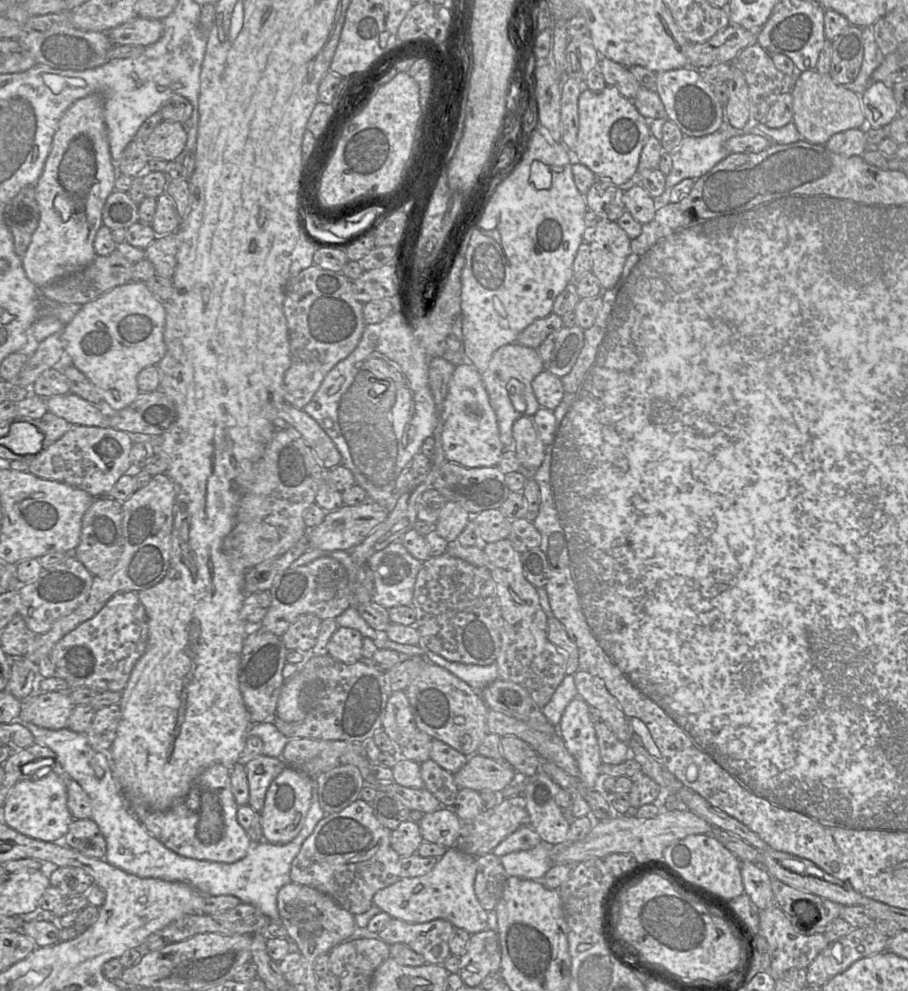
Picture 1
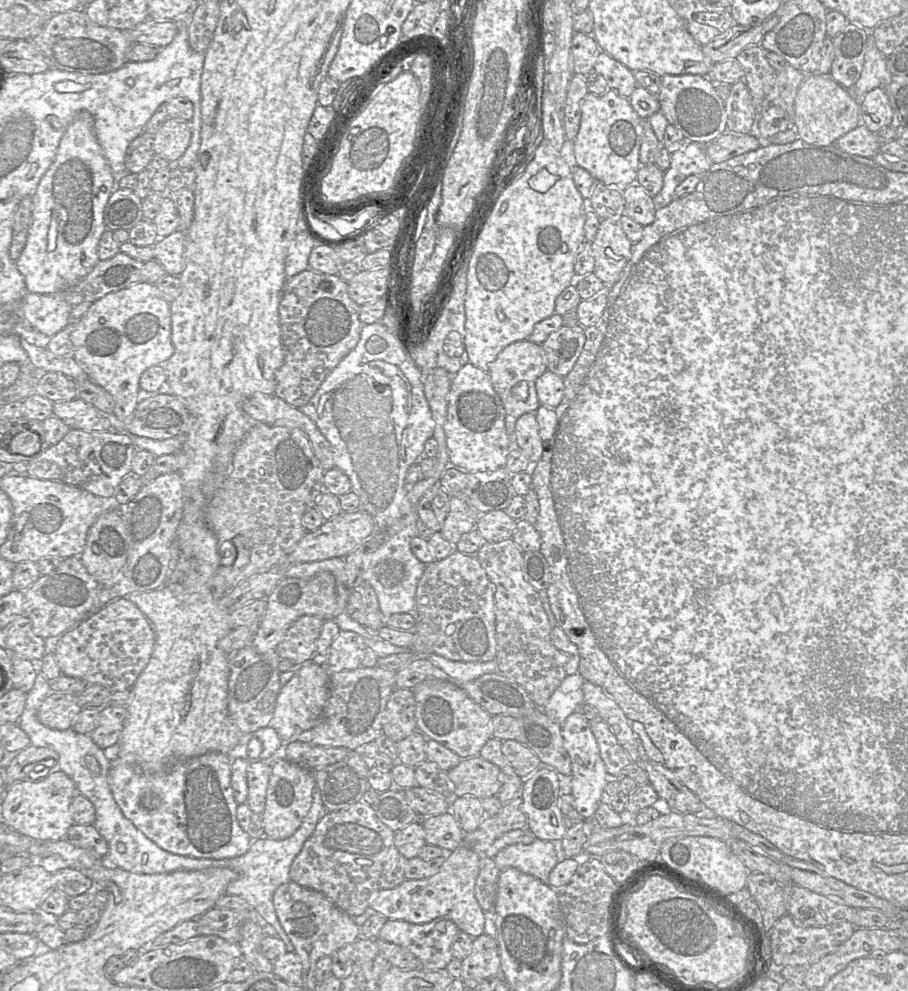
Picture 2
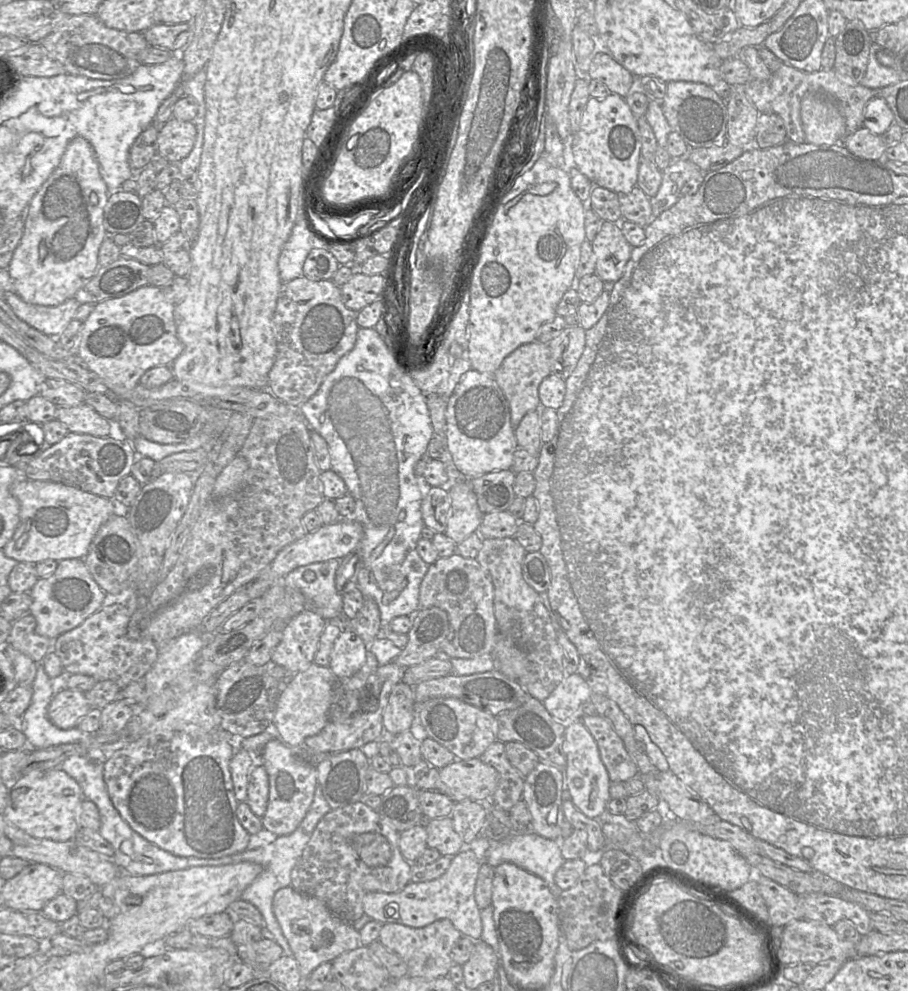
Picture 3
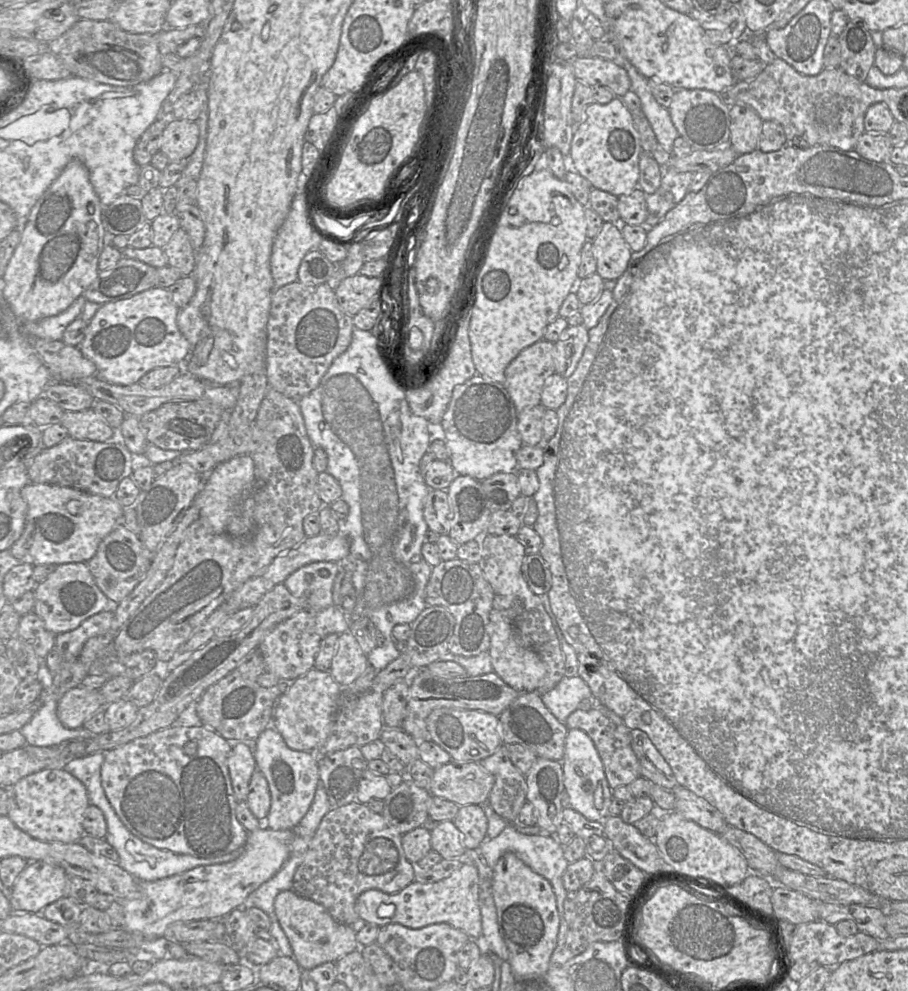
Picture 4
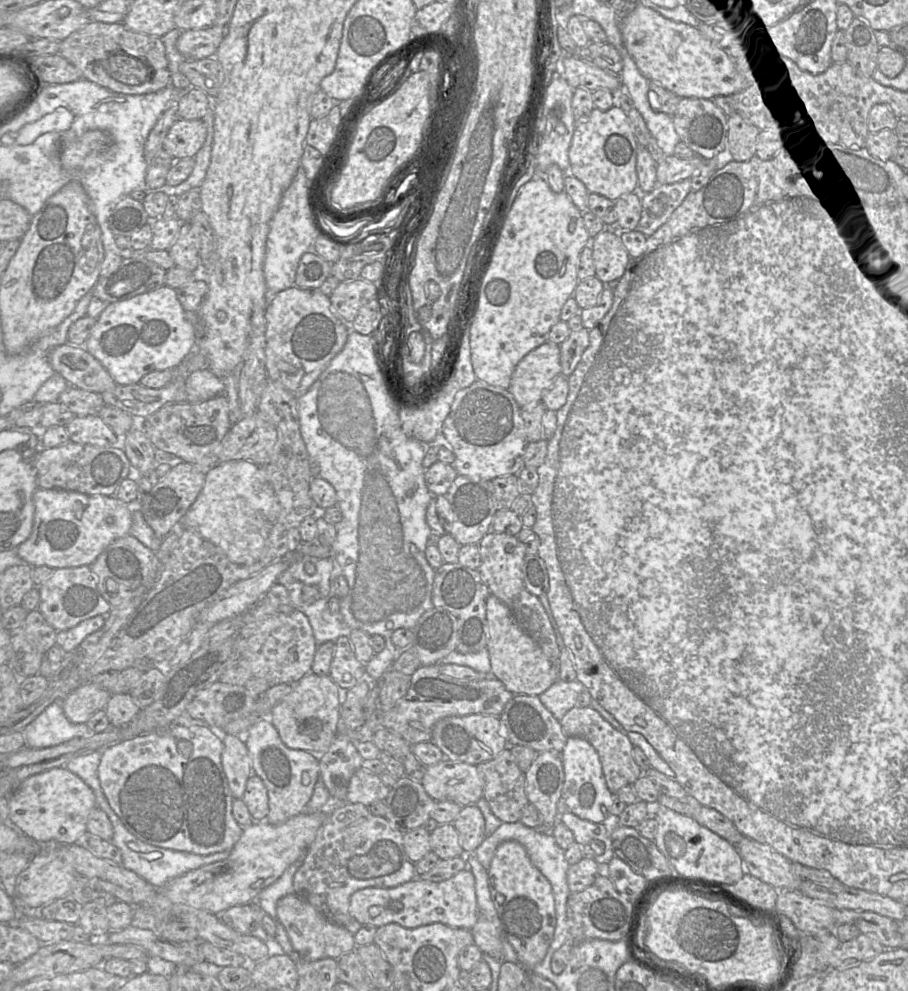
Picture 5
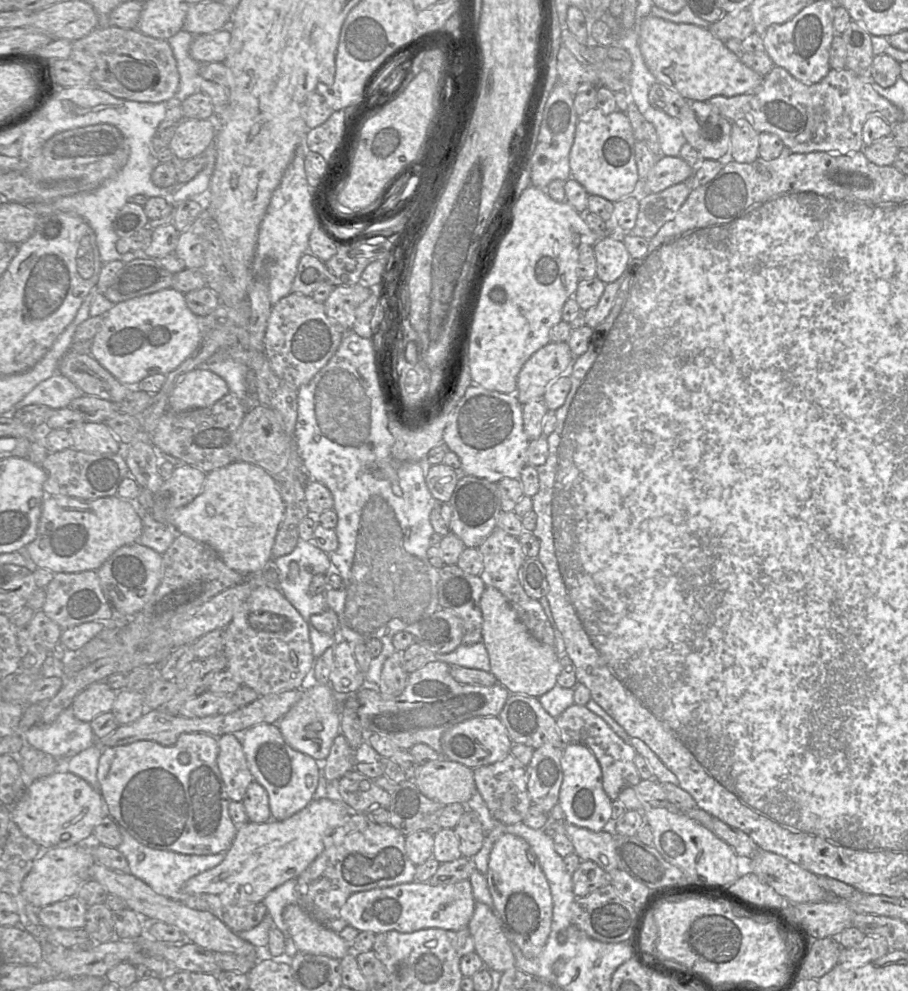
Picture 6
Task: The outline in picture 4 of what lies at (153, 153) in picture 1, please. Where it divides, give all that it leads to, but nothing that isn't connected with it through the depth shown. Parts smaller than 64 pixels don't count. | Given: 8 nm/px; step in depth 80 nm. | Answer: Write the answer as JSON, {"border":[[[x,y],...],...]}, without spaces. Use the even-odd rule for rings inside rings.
{"border":[[[174,119],[164,129],[160,139],[160,151],[170,162],[187,160],[198,145],[199,135],[197,122]]]}

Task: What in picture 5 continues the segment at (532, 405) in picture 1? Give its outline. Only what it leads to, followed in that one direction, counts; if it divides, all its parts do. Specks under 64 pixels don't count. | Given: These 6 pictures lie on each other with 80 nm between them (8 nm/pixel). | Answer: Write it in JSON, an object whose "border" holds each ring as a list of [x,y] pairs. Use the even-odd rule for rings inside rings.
{"border":[[[545,341],[518,362],[508,391],[520,408],[542,402],[544,392],[560,373],[560,345]]]}

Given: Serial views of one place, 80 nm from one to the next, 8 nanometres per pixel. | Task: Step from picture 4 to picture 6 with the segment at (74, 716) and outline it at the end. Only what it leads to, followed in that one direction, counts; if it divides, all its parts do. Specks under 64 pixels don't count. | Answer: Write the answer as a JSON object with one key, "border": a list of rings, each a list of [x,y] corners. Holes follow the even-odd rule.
{"border":[[[105,681],[90,684],[75,696],[71,704],[74,716],[90,722],[96,716],[111,711],[116,693]]]}

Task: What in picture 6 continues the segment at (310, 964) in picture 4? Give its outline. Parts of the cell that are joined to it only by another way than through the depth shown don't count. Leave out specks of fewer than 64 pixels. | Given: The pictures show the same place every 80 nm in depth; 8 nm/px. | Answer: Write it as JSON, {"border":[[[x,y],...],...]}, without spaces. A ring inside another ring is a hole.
{"border":[[[297,903],[284,908],[283,920],[300,952],[341,960],[351,951],[350,945],[338,933],[320,924]]]}

